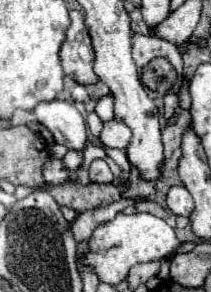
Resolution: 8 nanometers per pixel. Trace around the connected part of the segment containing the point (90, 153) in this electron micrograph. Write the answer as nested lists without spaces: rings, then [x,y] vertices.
[[[87,145],[85,147],[85,161],[83,163],[91,163],[95,159],[105,159],[105,157],[107,157],[105,149],[101,149],[99,145]]]

